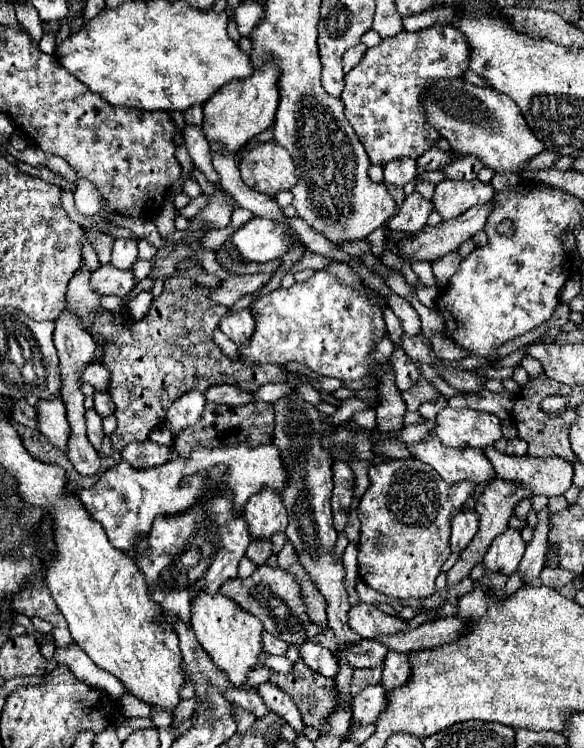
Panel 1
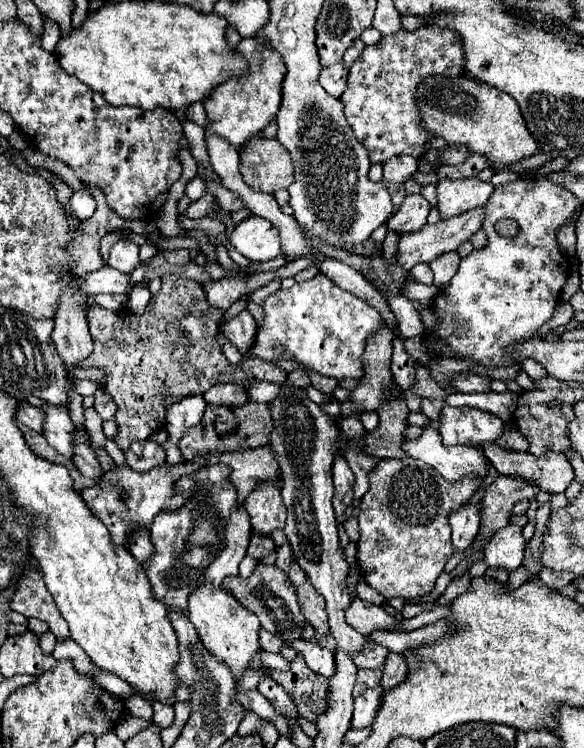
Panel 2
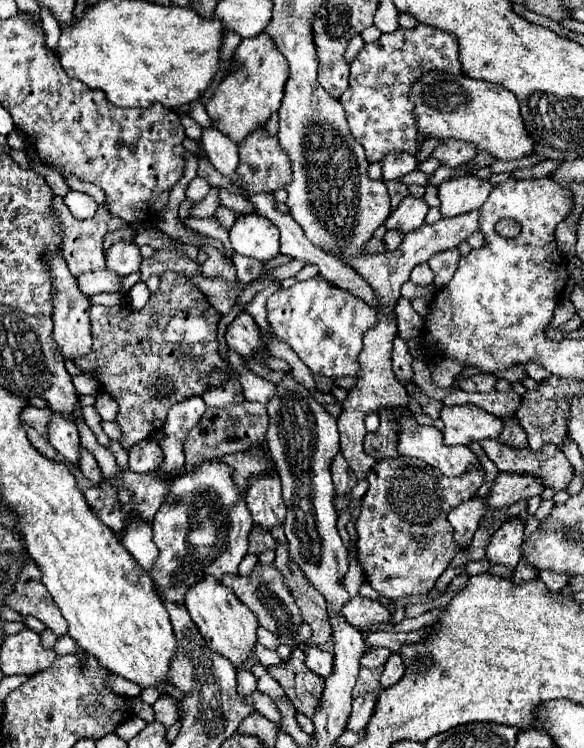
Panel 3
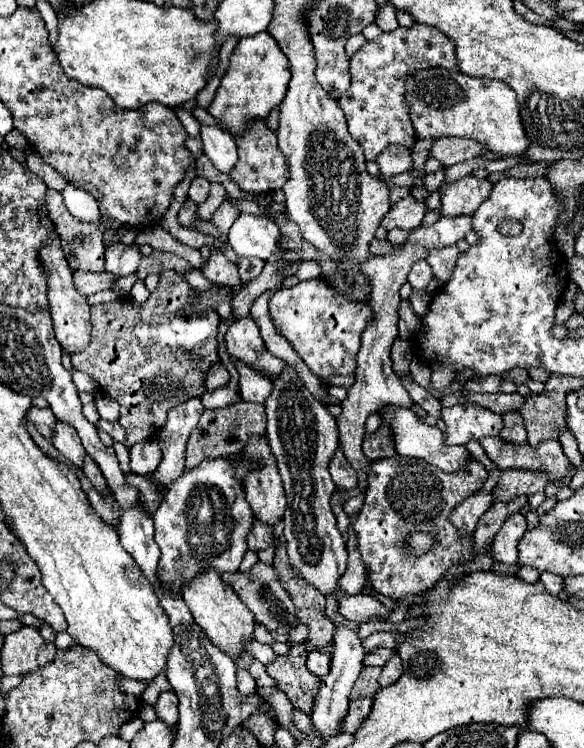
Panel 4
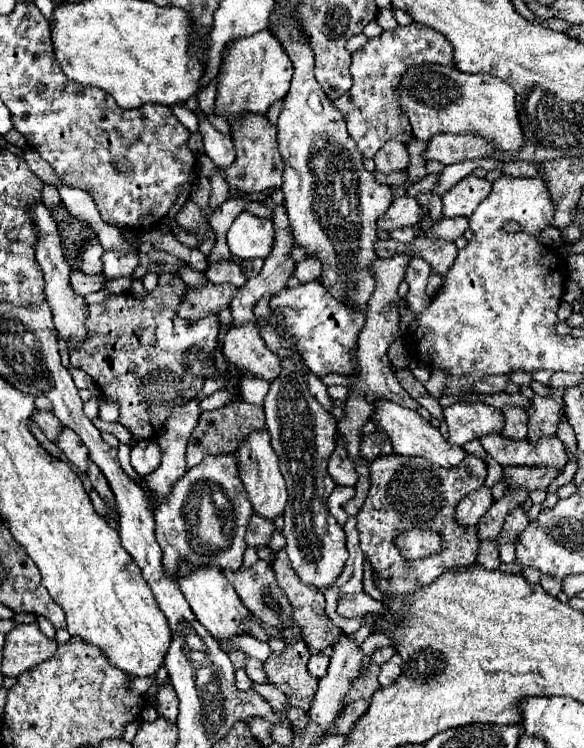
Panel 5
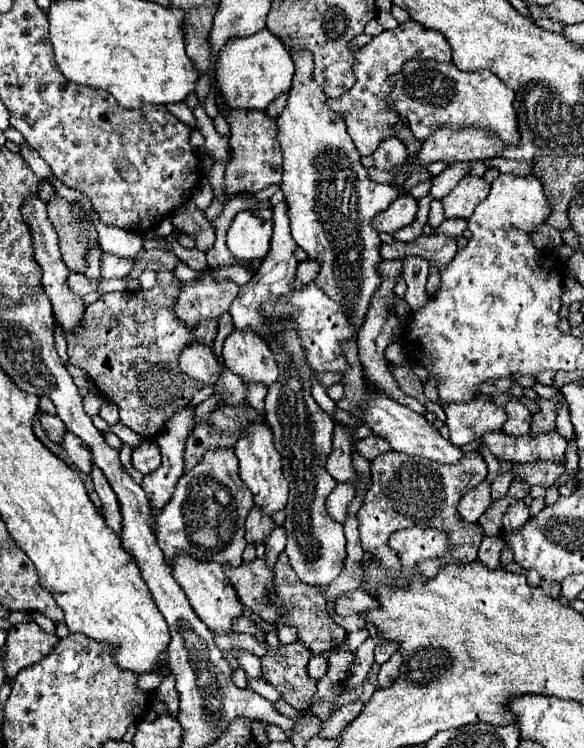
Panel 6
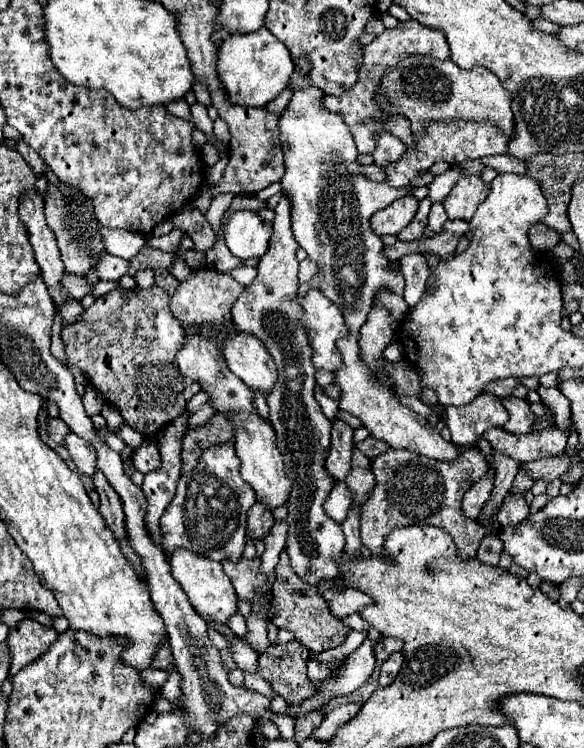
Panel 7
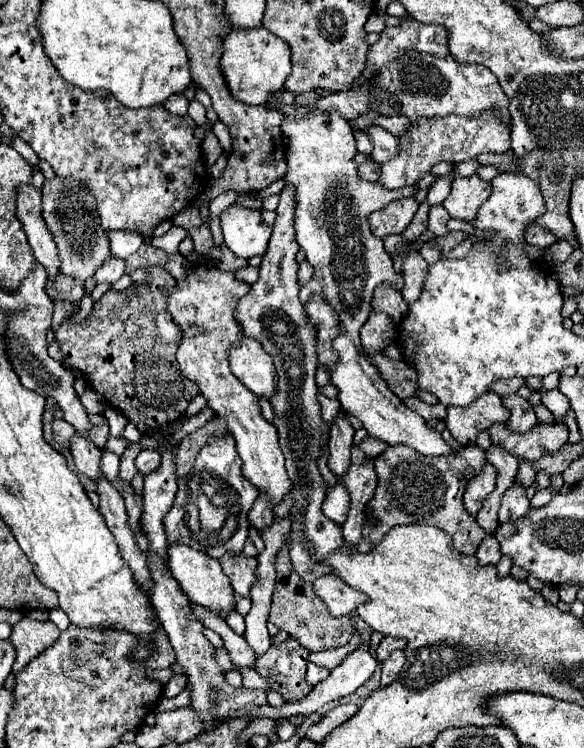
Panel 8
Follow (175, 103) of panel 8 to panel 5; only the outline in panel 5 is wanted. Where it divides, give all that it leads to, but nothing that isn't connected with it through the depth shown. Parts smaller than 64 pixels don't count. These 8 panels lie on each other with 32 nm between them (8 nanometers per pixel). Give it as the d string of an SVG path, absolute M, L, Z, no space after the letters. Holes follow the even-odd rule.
M174 104L174 106L172 106L172 112L174 112L174 116L176 116L190 132L196 132L196 130L198 130L198 118L196 118L196 114L194 114L192 110L188 110L184 104Z

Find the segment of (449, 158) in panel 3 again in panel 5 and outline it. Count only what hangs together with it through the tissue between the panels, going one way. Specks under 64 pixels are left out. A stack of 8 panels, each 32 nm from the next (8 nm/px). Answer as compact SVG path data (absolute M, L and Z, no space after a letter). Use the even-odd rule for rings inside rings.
M440 134L432 140L428 140L424 150L424 160L438 160L442 164L456 164L462 160L476 160L476 158L492 158L496 154L496 148L488 144L488 140L480 140L472 134Z

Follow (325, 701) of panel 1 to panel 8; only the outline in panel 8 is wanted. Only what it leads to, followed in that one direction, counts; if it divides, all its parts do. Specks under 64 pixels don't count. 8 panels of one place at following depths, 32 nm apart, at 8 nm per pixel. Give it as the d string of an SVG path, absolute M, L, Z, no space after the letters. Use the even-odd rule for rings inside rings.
M288 638L268 648L268 652L258 660L258 674L270 688L278 690L284 700L300 700L312 690L312 686L304 682L306 664L308 650L294 638Z

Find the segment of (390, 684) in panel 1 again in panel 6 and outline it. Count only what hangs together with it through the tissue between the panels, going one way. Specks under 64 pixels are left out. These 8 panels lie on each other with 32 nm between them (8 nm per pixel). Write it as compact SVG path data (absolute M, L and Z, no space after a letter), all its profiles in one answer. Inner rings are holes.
M396 652L390 656L388 662L384 662L380 666L380 674L378 674L378 684L380 686L390 686L396 678L398 678L398 670L400 670L400 664L402 664L402 656Z

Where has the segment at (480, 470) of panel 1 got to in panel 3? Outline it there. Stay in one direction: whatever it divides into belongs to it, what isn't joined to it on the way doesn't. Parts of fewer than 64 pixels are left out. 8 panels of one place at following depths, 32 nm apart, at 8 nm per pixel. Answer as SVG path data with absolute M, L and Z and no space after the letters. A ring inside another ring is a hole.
M410 410L400 412L396 420L398 420L398 452L402 456L420 458L426 464L432 464L434 468L444 472L446 476L458 476L458 474L466 472L470 466L480 464L476 454L468 446L446 446L444 440L442 440L442 432L436 426L422 426L422 424L418 424Z

